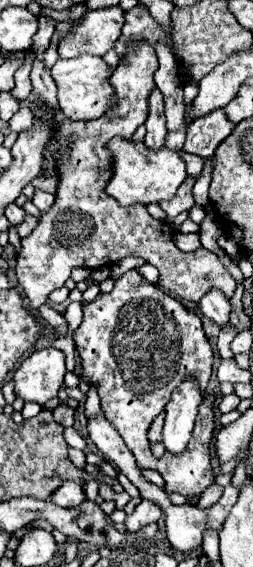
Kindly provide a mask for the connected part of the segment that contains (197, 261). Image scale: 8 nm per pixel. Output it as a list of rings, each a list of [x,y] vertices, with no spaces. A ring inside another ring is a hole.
[[[130,42],[124,62],[120,62],[112,74],[112,86],[116,88],[116,96],[118,96],[116,108],[112,108],[112,112],[106,112],[104,116],[100,116],[96,120],[64,120],[56,126],[56,140],[48,146],[48,150],[56,158],[56,166],[60,172],[56,204],[40,218],[34,232],[30,236],[22,238],[22,248],[16,258],[18,284],[20,284],[20,288],[28,300],[28,306],[32,310],[38,310],[42,304],[46,304],[48,294],[52,290],[64,286],[64,282],[70,278],[72,268],[84,266],[84,268],[94,270],[98,266],[114,266],[116,262],[120,262],[126,256],[140,256],[140,258],[148,260],[152,266],[156,266],[160,270],[158,286],[176,294],[178,298],[198,302],[204,296],[204,292],[208,292],[208,288],[220,288],[228,298],[232,298],[236,280],[222,266],[222,262],[218,260],[216,254],[212,254],[206,248],[198,248],[196,252],[190,252],[190,254],[178,250],[174,244],[174,228],[170,224],[166,224],[162,220],[154,220],[148,214],[144,204],[120,206],[112,196],[108,196],[104,192],[104,184],[110,178],[110,164],[112,164],[110,152],[106,150],[106,142],[114,136],[130,138],[136,132],[136,128],[140,124],[144,124],[144,120],[148,116],[146,98],[148,98],[148,92],[154,88],[152,76],[154,76],[156,68],[158,68],[158,58],[156,58],[154,50],[150,48],[150,44],[148,42],[138,42],[138,44]]]

